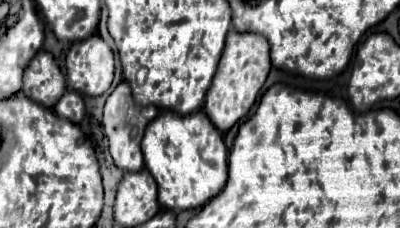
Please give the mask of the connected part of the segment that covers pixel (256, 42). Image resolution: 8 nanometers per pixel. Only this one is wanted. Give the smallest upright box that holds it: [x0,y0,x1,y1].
[202,30,272,132]

